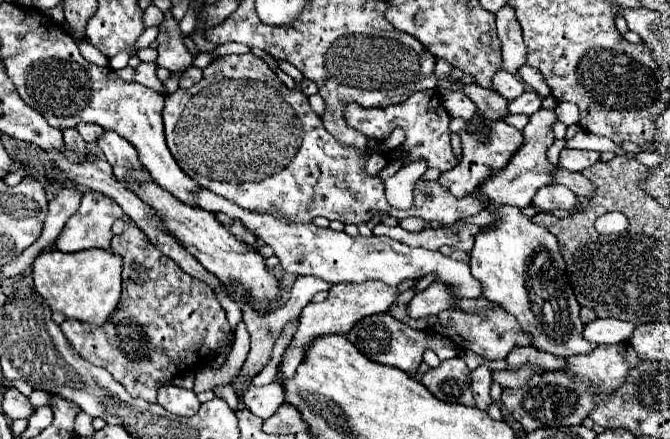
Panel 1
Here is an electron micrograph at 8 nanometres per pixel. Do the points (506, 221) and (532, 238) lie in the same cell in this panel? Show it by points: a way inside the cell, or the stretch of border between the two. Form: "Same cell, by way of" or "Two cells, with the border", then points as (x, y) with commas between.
Same cell, by way of (522, 221)

